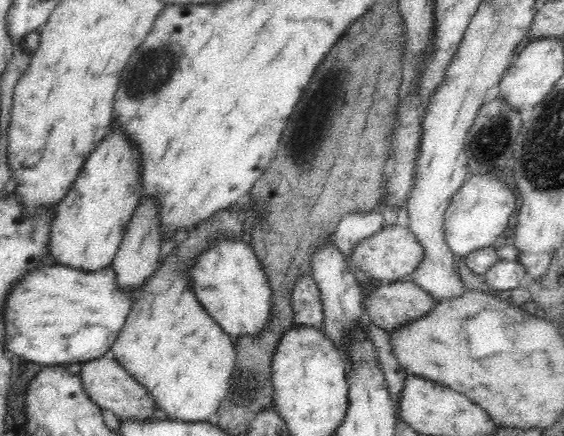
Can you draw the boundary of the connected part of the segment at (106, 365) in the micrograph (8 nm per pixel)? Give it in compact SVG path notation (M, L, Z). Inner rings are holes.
M104 356L96 360L85 362L79 367L79 376L87 396L101 410L109 410L118 419L123 420L162 420L158 406L154 405L145 387L137 384L133 377L125 372L125 368L115 359L107 359Z

